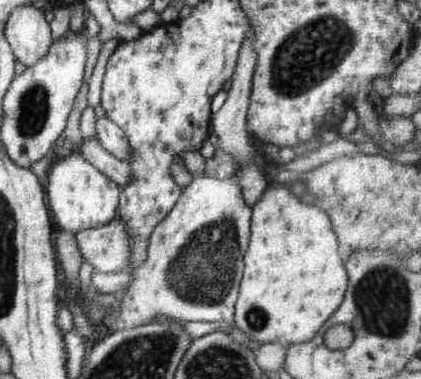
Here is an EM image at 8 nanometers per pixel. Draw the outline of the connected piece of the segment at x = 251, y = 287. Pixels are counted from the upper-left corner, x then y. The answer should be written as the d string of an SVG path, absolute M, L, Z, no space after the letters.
M284 182L263 191L263 196L252 205L250 240L244 255L244 268L240 279L238 298L234 305L236 326L246 333L251 341L259 344L283 345L309 341L335 313L344 300L348 288L348 273L339 255L339 241L331 229L330 217L317 204L303 203L295 197Z

